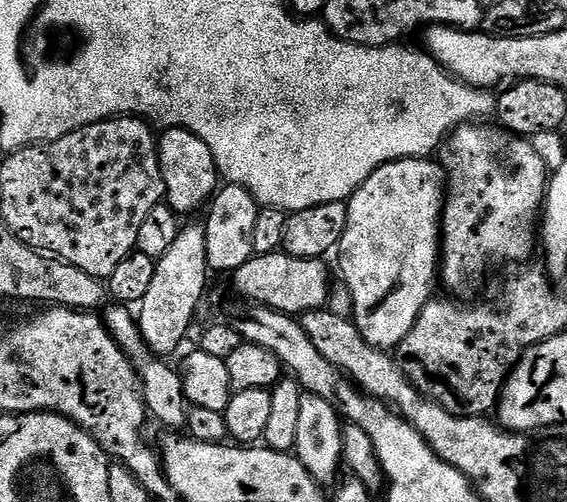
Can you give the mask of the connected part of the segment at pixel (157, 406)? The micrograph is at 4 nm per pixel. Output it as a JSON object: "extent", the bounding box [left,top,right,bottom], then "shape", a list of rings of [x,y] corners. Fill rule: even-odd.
{"extent":[101,302,189,430],"shape":[[[115,302],[102,313],[101,319],[111,331],[113,339],[119,344],[119,349],[131,359],[131,365],[135,367],[135,373],[139,376],[143,390],[143,404],[147,407],[150,419],[154,423],[156,420],[157,423],[164,424],[167,430],[186,429],[189,405],[183,393],[183,377],[176,369],[174,372],[167,365],[166,359],[152,353],[151,347],[147,344],[147,339],[143,337],[139,329],[136,313],[130,307]]]}

